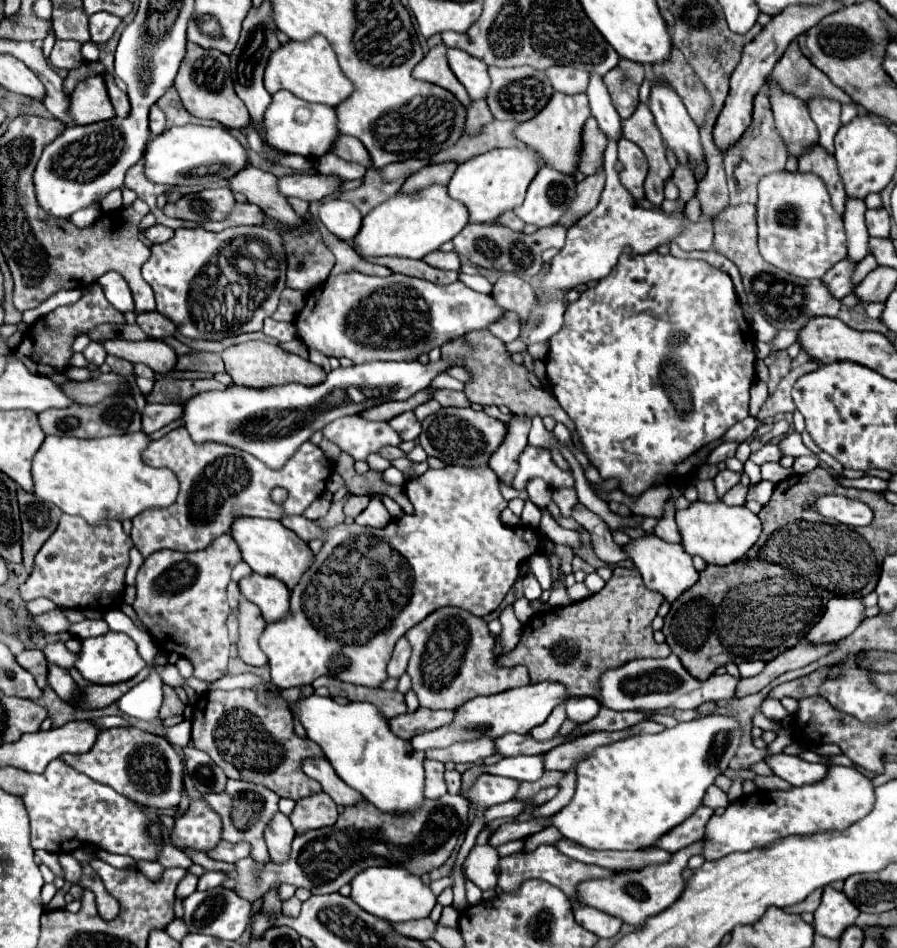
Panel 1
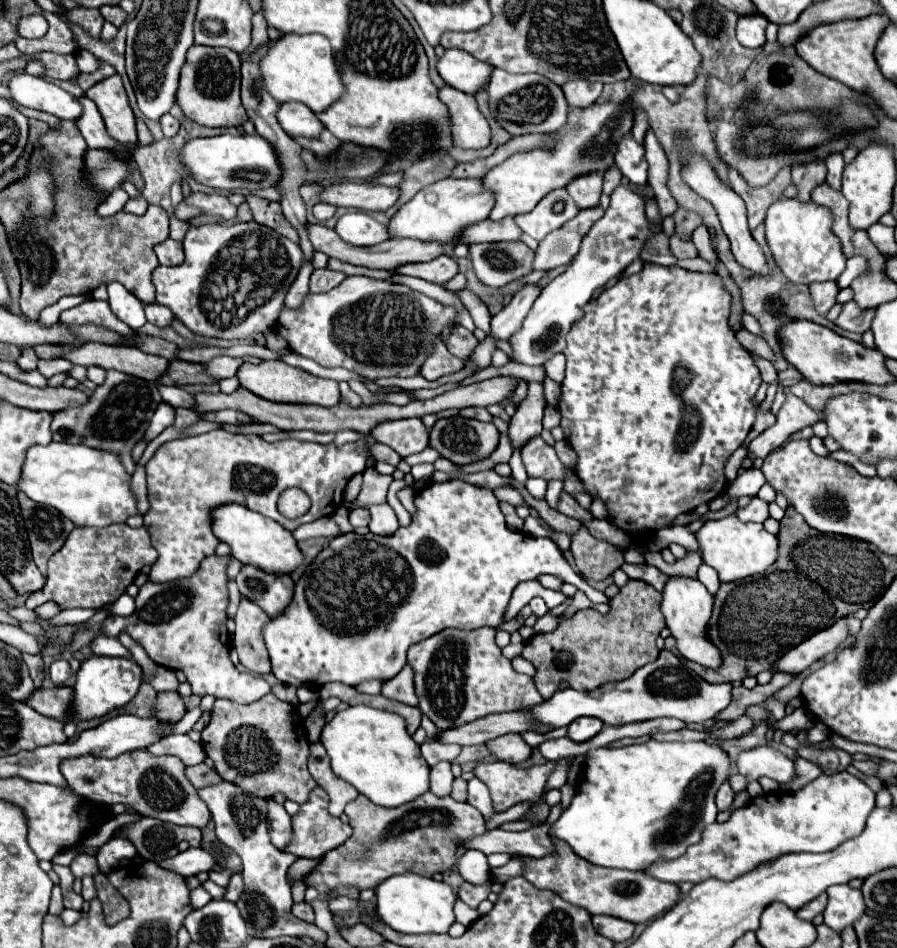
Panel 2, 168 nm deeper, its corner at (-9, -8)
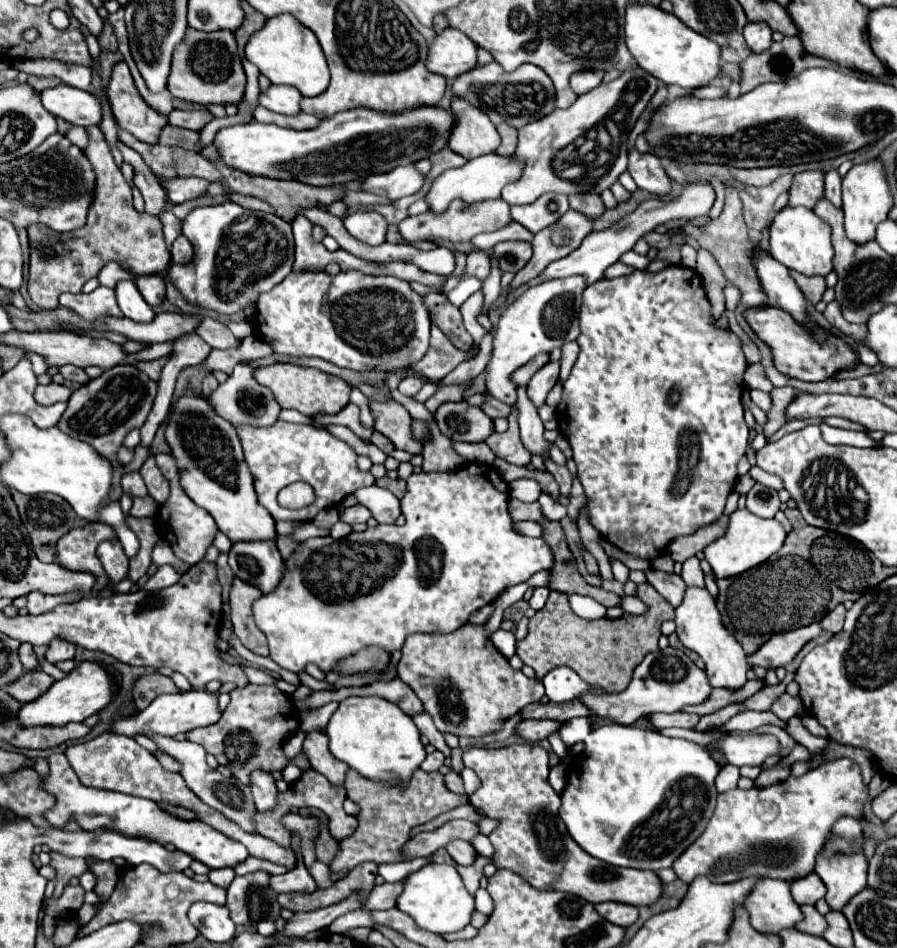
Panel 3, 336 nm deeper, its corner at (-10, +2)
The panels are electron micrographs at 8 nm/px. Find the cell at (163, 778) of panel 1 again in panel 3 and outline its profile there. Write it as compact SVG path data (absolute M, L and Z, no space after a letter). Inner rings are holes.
M106 732L106 734L90 740L90 742L70 746L66 750L66 758L68 758L70 766L74 768L76 776L80 778L80 782L84 786L114 790L114 792L122 792L122 794L128 794L128 796L148 798L148 800L154 800L154 802L172 802L172 804L184 806L184 808L192 810L198 820L206 822L214 830L220 830L228 838L242 842L248 848L248 852L256 858L264 858L264 860L270 860L274 864L282 864L282 866L288 866L288 868L292 868L298 860L298 854L296 854L294 848L278 846L276 842L272 842L272 840L268 840L260 834L248 834L246 830L240 830L240 826L236 826L234 822L228 822L228 818L224 818L224 814L218 814L218 810L212 810L210 806L204 806L204 802L200 802L200 798L196 798L196 794L192 794L192 790L188 790L188 786L186 786L186 782L180 774L172 774L172 772L162 770L156 756L150 754L148 750L144 750L142 746L138 746L136 740L130 738L130 736L120 736L120 734L114 734L114 732Z

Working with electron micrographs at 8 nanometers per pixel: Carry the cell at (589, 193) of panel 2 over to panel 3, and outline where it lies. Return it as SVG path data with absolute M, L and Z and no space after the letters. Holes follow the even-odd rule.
M574 194L570 196L570 208L584 214L590 220L600 218L604 212L604 204L598 194Z

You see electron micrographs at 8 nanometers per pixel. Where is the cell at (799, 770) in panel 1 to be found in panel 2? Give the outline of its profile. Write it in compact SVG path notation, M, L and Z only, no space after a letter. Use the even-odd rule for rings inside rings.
M769 744L741 752L737 758L737 768L747 778L747 782L757 780L759 776L767 776L779 784L787 784L797 776L795 762L779 750L773 750Z

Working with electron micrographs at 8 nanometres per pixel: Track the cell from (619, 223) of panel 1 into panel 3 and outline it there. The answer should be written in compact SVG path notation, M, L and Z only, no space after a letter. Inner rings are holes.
M584 276L548 280L544 284L528 288L516 302L512 302L502 312L500 322L496 326L496 334L494 334L494 348L492 348L488 366L486 366L486 392L492 398L508 406L514 406L516 384L510 378L512 372L516 372L536 354L552 352L554 348L578 338L580 334L578 314L580 314L580 302L582 302L584 288L586 288Z

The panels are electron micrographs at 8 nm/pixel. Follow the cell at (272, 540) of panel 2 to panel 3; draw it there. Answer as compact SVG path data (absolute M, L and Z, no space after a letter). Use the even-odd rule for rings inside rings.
M188 388L178 402L172 404L166 424L166 442L170 446L170 454L178 462L176 466L184 492L200 508L212 514L216 526L232 542L276 538L274 518L256 500L254 478L244 462L236 428L228 420L220 418L202 394L196 394L192 388Z

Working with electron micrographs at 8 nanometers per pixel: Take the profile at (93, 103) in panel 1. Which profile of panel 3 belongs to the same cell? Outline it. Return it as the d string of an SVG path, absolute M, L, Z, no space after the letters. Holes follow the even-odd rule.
M118 62L108 84L108 100L120 128L134 134L146 144L158 144L160 130L168 124L168 116L150 108L140 96L126 62Z

